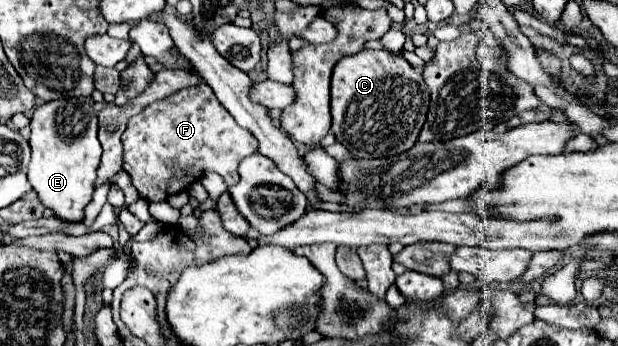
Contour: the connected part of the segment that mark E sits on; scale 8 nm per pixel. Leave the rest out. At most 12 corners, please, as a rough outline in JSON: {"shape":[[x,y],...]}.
{"shape":[[84,98],[44,102],[28,182],[58,220],[84,222],[102,156]]}

